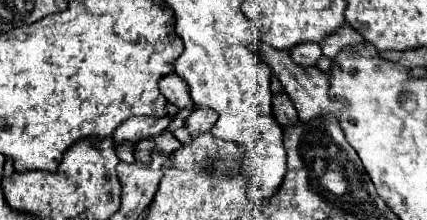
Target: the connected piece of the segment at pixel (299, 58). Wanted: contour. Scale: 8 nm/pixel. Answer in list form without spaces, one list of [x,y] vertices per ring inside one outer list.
[[[300,43],[290,51],[290,55],[292,55],[294,63],[312,67],[322,57],[322,51],[320,51],[318,43]]]

